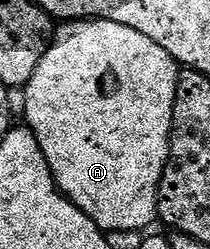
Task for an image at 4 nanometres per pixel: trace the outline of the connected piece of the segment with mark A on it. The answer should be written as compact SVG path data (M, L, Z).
M102 18L69 20L54 33L35 76L24 87L25 122L51 168L57 188L103 232L145 230L158 221L157 189L169 163L179 67L151 36Z

